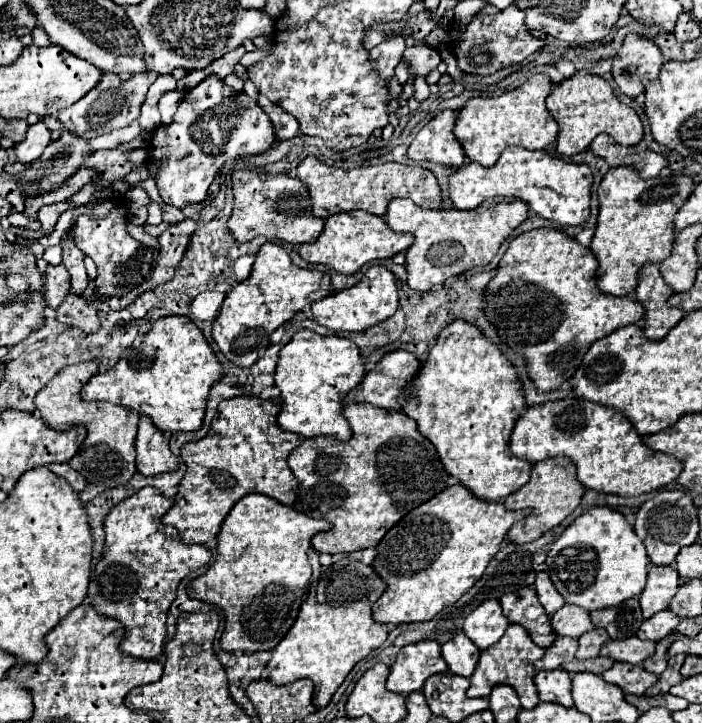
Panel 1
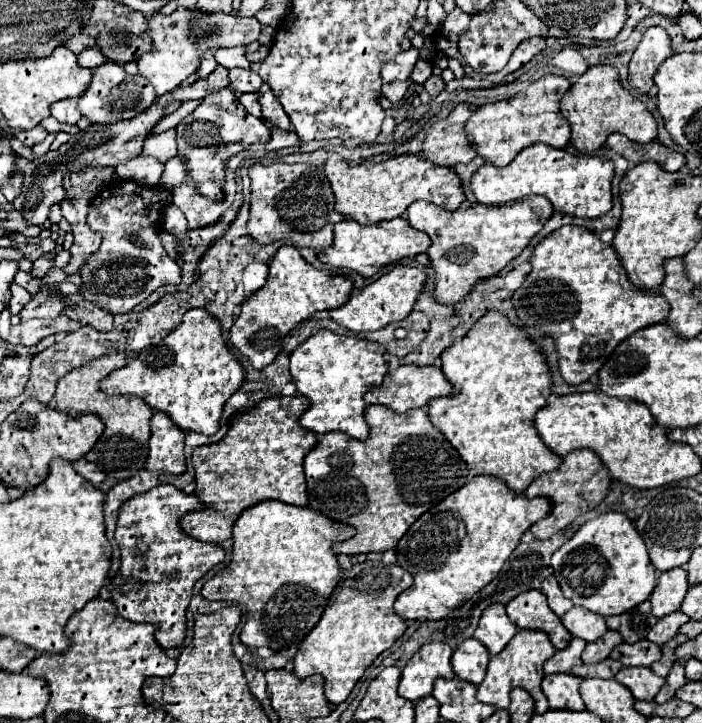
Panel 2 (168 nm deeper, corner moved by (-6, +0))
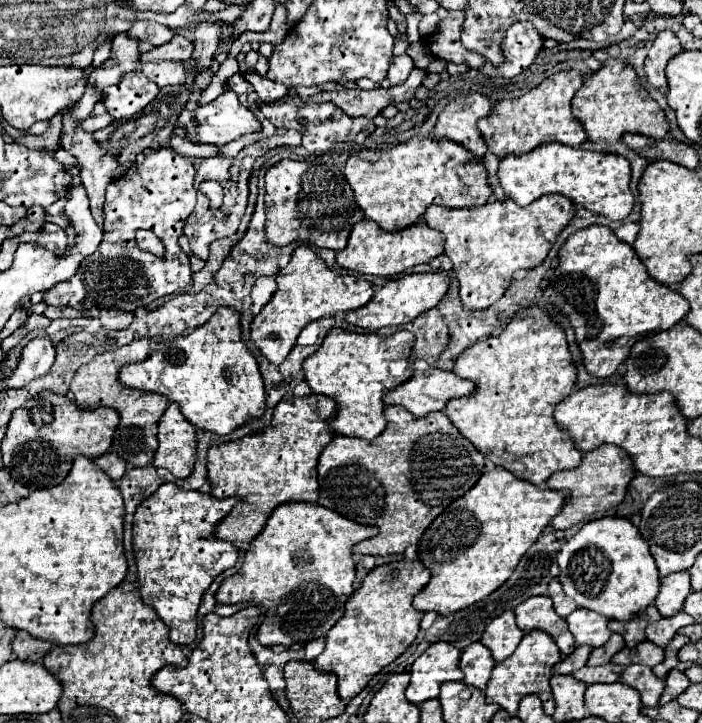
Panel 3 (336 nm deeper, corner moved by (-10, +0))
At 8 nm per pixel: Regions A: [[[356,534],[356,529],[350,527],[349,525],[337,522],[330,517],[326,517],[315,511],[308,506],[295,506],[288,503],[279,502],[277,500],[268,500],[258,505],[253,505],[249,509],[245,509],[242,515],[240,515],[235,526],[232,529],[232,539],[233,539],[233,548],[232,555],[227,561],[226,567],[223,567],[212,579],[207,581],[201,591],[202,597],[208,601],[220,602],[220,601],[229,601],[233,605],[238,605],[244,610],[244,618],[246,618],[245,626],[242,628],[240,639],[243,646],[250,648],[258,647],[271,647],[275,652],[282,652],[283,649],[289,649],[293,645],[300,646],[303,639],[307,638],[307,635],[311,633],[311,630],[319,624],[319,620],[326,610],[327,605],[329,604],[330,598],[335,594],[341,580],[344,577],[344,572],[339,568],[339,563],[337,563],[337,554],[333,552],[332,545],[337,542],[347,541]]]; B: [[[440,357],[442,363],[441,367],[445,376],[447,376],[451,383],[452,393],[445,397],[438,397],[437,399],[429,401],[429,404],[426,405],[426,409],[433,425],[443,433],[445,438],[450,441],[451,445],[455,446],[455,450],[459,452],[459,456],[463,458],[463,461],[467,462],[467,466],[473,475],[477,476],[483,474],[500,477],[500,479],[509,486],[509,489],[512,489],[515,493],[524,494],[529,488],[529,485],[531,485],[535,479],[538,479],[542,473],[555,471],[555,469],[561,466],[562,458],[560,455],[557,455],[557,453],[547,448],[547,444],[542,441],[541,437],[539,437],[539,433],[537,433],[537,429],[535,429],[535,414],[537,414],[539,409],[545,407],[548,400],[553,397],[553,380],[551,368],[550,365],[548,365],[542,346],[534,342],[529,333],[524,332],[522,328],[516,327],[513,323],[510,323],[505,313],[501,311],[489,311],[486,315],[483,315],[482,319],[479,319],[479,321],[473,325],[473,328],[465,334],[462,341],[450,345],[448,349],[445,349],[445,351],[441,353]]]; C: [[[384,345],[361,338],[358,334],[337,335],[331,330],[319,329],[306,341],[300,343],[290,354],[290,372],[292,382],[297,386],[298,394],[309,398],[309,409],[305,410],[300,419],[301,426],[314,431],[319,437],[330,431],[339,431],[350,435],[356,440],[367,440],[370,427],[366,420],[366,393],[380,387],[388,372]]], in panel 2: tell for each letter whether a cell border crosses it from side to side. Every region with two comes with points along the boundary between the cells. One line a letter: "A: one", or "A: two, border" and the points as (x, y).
A: one
B: one
C: one

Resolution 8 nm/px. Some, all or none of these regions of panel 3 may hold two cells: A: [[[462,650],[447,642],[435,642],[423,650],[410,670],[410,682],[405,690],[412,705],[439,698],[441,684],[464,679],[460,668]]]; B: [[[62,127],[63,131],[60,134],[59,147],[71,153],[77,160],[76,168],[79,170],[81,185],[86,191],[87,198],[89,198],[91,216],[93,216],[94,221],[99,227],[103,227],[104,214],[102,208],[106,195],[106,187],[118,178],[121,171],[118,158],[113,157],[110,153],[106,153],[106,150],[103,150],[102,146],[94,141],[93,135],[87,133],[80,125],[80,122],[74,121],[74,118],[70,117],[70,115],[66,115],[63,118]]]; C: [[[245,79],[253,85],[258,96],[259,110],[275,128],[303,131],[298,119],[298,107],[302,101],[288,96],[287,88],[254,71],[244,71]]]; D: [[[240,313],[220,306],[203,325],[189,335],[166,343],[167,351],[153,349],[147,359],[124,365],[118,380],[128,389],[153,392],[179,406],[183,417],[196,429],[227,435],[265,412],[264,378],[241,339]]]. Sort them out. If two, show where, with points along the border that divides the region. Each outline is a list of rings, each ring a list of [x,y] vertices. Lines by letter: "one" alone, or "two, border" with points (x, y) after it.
A: one
B: one
C: two, border (288, 96), (274, 102), (259, 103)
D: one

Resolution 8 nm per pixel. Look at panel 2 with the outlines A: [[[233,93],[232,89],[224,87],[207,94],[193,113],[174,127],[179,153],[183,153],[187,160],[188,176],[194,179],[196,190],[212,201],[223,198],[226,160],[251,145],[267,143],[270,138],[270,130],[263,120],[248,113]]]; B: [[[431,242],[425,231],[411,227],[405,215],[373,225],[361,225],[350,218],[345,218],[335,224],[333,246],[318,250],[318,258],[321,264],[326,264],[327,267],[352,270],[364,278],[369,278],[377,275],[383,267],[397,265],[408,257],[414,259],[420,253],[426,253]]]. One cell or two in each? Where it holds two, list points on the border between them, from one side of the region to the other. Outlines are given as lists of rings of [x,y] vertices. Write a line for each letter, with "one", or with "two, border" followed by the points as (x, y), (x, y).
A: one
B: one

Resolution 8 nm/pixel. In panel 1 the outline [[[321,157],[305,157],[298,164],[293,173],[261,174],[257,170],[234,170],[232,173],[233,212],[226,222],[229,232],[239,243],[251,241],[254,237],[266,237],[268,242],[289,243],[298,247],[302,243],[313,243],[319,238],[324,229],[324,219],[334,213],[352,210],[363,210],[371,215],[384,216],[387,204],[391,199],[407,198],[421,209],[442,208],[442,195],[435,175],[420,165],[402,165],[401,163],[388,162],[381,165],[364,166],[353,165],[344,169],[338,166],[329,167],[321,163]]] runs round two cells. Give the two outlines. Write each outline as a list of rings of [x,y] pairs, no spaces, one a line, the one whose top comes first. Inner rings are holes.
[[[305,157],[293,171],[296,180],[306,186],[310,200],[312,200],[312,215],[326,219],[334,213],[352,210],[363,210],[371,215],[384,216],[387,204],[391,199],[407,198],[421,209],[442,208],[442,195],[435,175],[420,165],[402,165],[388,162],[381,165],[364,166],[353,165],[344,169],[338,166],[329,167],[321,163],[321,157]]]
[[[234,170],[232,173],[232,194],[234,203],[233,203],[233,212],[230,213],[230,217],[228,221],[226,222],[227,227],[229,228],[229,232],[231,232],[231,235],[233,235],[233,238],[235,238],[235,241],[239,243],[245,243],[251,241],[254,237],[262,236],[266,237],[268,242],[276,242],[276,243],[289,243],[293,244],[293,246],[298,247],[302,243],[313,243],[313,241],[317,240],[319,238],[319,235],[321,235],[323,229],[324,229],[324,219],[320,219],[318,217],[313,217],[312,215],[312,200],[310,200],[308,192],[306,192],[306,186],[305,184],[302,184],[301,181],[296,180],[296,177],[293,176],[293,173],[284,173],[284,174],[261,174],[257,170]]]

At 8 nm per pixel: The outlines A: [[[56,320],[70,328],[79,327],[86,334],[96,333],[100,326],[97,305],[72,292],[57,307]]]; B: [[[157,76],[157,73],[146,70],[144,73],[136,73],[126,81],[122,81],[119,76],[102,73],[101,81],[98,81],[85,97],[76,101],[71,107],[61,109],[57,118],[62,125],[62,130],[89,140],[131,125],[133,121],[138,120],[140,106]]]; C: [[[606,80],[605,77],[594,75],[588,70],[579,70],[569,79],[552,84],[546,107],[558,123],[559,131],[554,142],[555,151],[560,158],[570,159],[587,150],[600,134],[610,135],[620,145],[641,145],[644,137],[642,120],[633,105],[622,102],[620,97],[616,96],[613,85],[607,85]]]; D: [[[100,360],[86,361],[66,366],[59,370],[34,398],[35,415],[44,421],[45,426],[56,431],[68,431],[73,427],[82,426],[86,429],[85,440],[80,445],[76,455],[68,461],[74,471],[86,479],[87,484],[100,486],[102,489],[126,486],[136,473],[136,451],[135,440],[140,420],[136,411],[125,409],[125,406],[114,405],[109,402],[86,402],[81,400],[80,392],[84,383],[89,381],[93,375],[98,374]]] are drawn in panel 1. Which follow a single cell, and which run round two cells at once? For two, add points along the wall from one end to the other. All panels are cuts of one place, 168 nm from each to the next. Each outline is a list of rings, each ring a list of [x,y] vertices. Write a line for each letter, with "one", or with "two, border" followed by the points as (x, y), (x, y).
A: one
B: one
C: one
D: one

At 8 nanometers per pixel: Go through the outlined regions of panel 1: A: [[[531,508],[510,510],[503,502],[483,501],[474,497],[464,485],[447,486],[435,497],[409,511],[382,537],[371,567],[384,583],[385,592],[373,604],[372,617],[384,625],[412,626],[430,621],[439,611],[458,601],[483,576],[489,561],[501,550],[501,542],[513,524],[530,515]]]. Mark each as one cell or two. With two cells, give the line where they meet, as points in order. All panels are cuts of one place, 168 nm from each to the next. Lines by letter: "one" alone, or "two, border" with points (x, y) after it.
A: one

